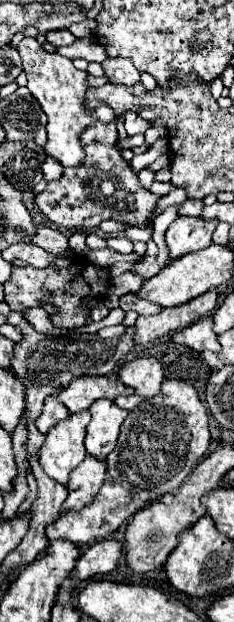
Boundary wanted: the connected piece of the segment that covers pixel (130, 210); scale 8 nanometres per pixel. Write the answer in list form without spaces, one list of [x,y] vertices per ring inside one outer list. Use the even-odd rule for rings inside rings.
[[[117,119],[111,123],[97,121],[89,125],[85,133],[81,133],[81,145],[85,149],[83,163],[77,167],[65,167],[63,177],[51,181],[47,189],[35,197],[47,219],[67,229],[99,227],[99,223],[105,219],[113,219],[131,227],[149,227],[153,223],[157,201],[163,197],[141,185],[139,175],[131,169],[131,163],[123,159],[117,141]]]

